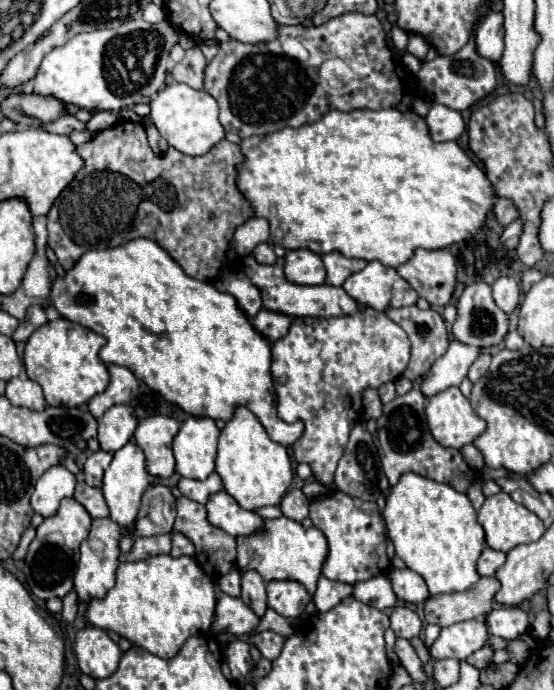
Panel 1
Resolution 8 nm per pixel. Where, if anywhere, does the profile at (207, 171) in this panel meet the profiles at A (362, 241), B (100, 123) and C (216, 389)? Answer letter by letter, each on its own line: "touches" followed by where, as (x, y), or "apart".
A: touches (236, 184)
B: touches (107, 127)
C: touches (157, 244)

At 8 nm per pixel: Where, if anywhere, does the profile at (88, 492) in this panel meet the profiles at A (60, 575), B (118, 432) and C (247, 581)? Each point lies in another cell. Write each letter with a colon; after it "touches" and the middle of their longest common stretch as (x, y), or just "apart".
A: touches (83, 506)
B: apart
C: apart

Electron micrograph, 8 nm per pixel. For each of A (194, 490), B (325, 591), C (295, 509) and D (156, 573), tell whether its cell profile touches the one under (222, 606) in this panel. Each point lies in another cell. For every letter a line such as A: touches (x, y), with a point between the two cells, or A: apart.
A: apart
B: apart
C: apart
D: touches (214, 612)

